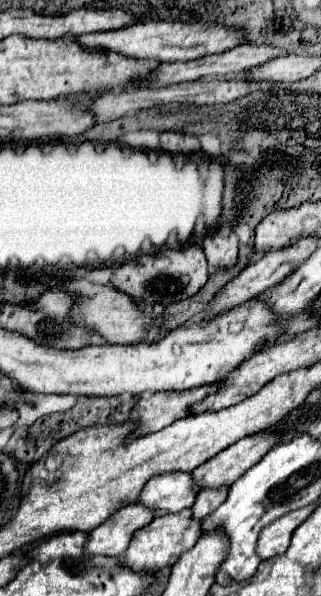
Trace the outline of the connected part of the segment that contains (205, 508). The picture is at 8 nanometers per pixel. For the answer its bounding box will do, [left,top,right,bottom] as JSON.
[192,486,228,520]

